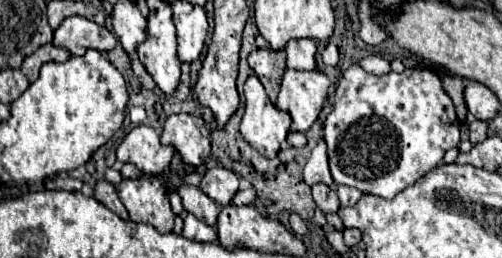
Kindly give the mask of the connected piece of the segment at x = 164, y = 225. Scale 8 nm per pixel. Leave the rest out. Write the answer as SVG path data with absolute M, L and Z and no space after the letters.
M154 176L140 180L122 180L118 184L118 196L128 210L132 222L146 222L166 234L174 230L174 212L168 202L168 188Z

